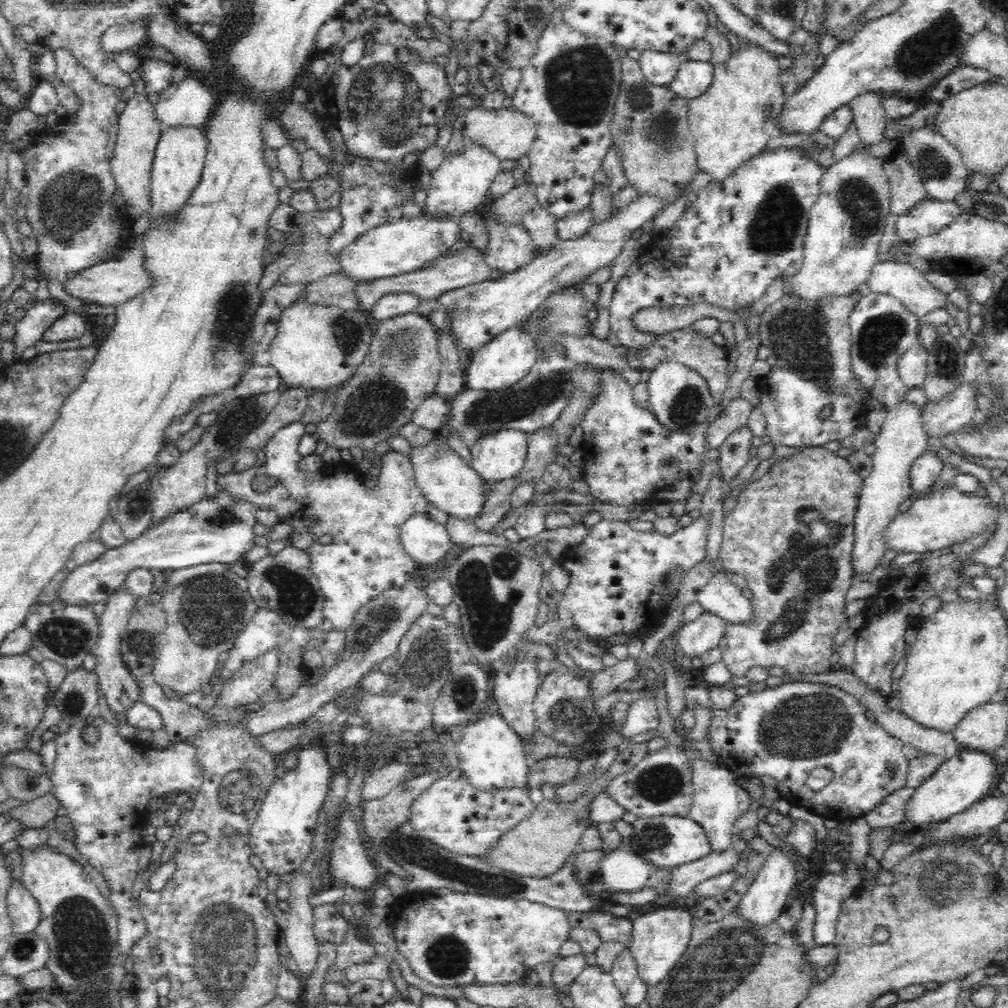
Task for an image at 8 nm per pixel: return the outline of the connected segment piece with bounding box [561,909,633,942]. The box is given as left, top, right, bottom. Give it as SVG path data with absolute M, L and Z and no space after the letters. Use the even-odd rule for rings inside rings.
M561 910L568 927L584 927L594 930L602 940L629 940L633 922L625 918L617 918L609 912L578 912Z

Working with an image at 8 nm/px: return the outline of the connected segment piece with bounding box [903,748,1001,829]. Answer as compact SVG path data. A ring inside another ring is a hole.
M958 748L940 765L936 774L916 787L916 796L910 802L912 814L903 823L906 829L920 823L943 821L951 814L970 808L984 799L996 786L998 758L989 751L976 748Z

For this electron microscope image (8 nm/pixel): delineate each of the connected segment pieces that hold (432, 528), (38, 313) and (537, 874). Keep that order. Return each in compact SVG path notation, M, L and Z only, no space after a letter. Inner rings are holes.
M422 512L403 522L399 536L404 550L426 567L440 560L452 546L446 527Z
M54 301L35 302L12 327L9 340L12 341L12 354L15 360L22 360L28 348L36 347L43 332L58 318L64 309Z
M585 793L573 802L554 802L544 797L530 817L524 818L500 840L494 865L530 878L548 878L556 871L562 870L568 864L568 860L581 848L582 834L587 826L590 826L588 820L590 800L592 798Z

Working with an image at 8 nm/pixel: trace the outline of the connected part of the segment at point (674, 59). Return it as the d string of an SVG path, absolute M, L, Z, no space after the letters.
M642 49L637 61L648 82L667 86L683 59L678 53Z

